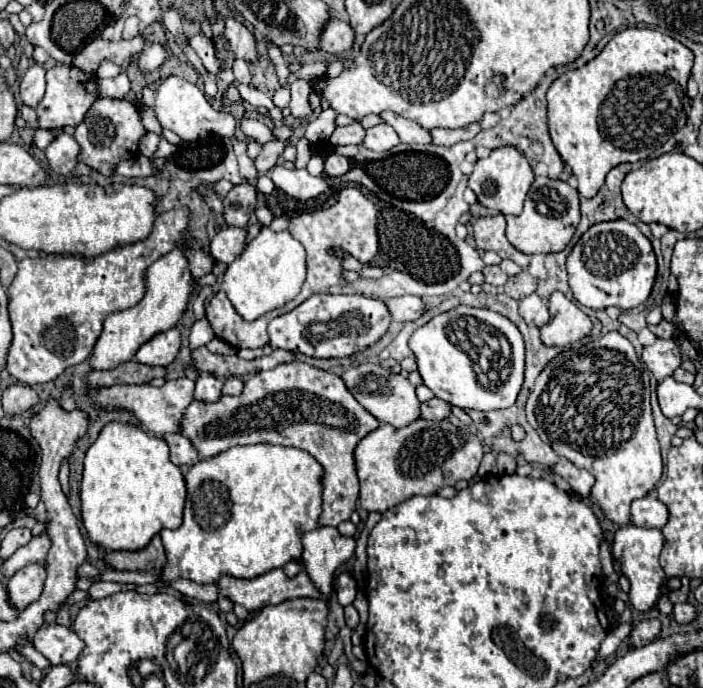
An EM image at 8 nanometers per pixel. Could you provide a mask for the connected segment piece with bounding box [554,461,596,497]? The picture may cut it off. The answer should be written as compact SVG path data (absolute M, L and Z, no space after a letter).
M566 461L564 465L554 465L554 473L558 473L564 481L568 481L572 485L572 489L576 493L580 493L582 497L590 497L590 491L592 491L592 485L594 485L594 477L592 473L588 473L586 469L580 469L576 467L574 463Z

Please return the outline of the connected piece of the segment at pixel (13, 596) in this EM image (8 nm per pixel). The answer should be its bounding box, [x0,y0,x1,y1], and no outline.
[8,565,48,609]

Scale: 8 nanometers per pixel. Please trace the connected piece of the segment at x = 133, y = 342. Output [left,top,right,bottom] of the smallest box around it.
[88,249,194,371]

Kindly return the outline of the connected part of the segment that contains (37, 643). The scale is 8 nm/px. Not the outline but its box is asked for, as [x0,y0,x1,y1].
[32,623,84,665]

